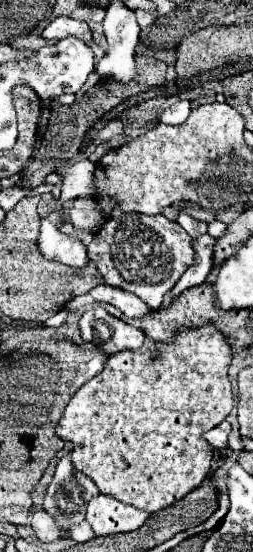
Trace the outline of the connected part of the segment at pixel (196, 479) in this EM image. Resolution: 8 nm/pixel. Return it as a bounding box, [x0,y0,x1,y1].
[56,324,234,512]

